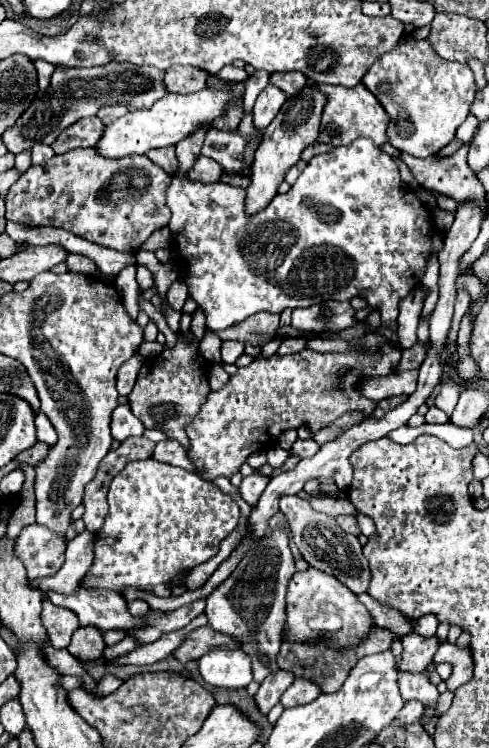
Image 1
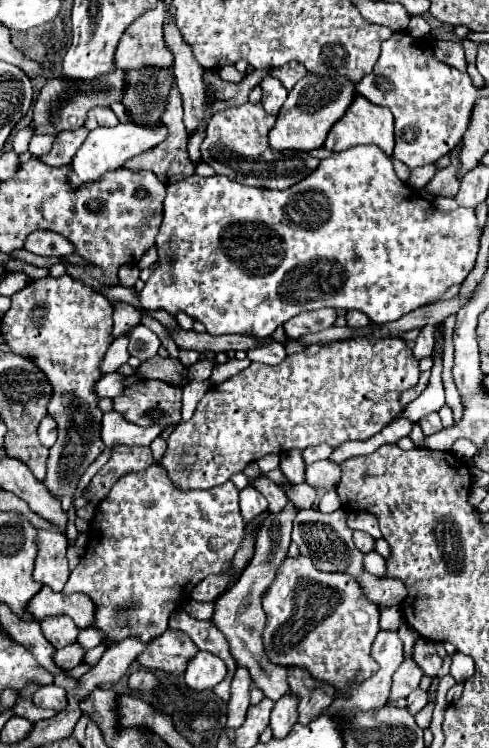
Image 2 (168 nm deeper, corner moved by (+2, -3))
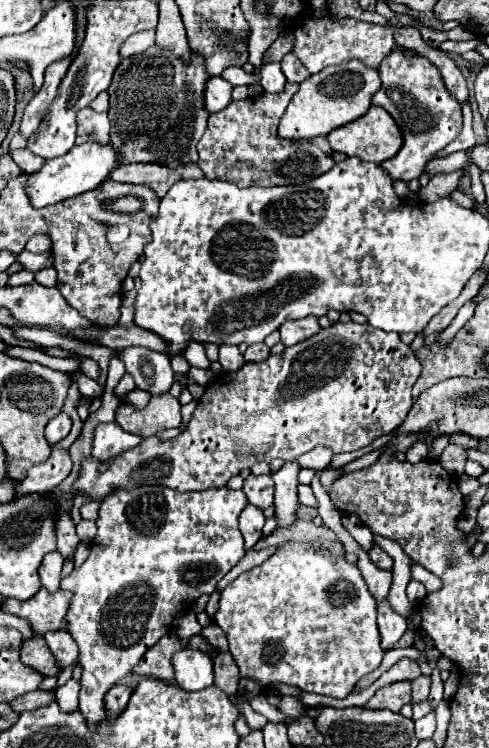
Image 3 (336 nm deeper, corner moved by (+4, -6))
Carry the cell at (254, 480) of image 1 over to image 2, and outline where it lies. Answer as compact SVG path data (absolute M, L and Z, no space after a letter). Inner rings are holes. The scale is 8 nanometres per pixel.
M246 486L244 490L240 490L240 512L246 522L262 514L266 508L268 508L266 498L254 486Z

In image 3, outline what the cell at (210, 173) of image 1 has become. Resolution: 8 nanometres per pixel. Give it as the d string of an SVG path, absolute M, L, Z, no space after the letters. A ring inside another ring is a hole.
M222 77L210 79L208 85L206 85L206 93L204 93L208 113L214 113L214 111L224 109L224 107L232 101L232 97L230 97L232 89L234 89L234 87L232 87L226 79L222 79Z

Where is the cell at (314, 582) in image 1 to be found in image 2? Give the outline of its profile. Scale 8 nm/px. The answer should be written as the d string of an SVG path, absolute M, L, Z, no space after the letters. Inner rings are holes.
M298 556L298 558L286 558L278 570L278 576L270 590L266 592L264 600L266 610L266 630L264 630L264 648L274 664L280 666L302 666L306 668L314 678L334 684L338 690L346 688L348 682L360 674L358 678L364 680L372 676L378 670L378 664L370 658L370 648L380 632L380 608L372 602L368 602L362 596L362 590L354 578L348 574L328 574L320 572L310 558Z

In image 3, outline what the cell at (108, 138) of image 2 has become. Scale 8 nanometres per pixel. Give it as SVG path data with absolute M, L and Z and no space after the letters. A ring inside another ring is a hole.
M84 143L72 147L64 157L54 157L52 161L44 161L42 169L28 175L26 181L26 193L32 205L36 209L60 203L64 199L76 197L80 193L96 189L102 181L108 179L110 171L116 167L116 151L110 145L98 145L98 143Z

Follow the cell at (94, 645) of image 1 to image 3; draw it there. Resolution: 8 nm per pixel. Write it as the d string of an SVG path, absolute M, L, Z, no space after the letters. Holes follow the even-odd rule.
M34 635L22 643L20 661L32 669L36 669L40 675L58 675L56 661L44 641L42 635Z

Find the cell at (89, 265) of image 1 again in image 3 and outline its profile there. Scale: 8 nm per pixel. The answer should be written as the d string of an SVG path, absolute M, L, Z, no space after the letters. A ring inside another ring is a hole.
M46 267L34 273L34 281L44 285L44 287L56 287L56 269L54 267Z

